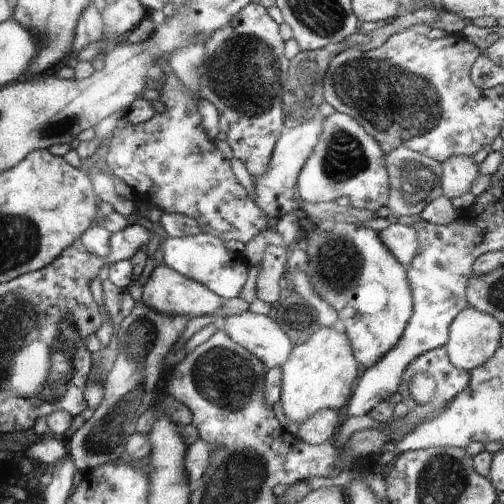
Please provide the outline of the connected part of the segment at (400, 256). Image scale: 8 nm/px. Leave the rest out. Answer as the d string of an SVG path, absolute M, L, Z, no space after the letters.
M392 224L384 230L380 230L378 238L380 238L382 246L386 246L386 250L405 268L412 263L414 256L420 251L418 234L411 226Z

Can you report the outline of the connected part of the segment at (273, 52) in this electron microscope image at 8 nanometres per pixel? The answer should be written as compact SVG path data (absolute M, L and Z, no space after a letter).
M248 4L238 12L226 26L216 30L204 44L204 64L200 96L212 103L220 115L220 132L226 134L226 142L234 158L241 160L253 180L260 180L268 168L276 140L283 132L285 111L283 98L286 96L289 79L289 60L285 56L285 41L281 38L279 25L272 20L267 9L261 4Z

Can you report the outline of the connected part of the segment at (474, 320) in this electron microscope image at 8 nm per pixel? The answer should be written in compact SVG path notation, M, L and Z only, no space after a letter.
M473 307L466 308L454 318L449 328L449 340L445 345L448 360L452 366L471 372L474 368L484 365L500 347L501 324L486 312L479 312Z

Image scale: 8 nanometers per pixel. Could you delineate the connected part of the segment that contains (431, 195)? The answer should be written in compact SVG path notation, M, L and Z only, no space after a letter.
M404 146L392 148L392 150L384 152L384 166L388 174L388 200L386 200L385 206L392 216L421 214L433 199L443 195L440 184L441 164L420 152L412 151Z

